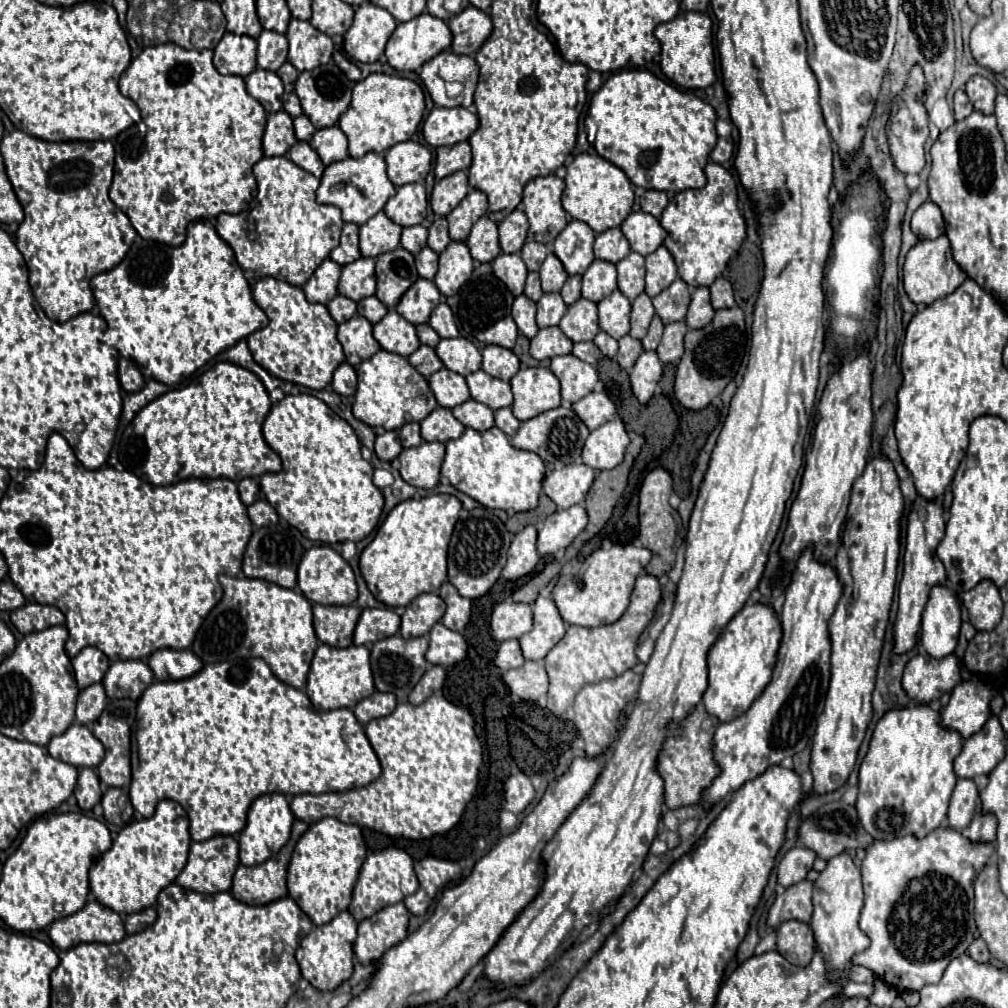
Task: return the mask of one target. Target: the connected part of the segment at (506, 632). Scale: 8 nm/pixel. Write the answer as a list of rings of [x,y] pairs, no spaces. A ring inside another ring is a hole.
[[[512,598],[497,603],[490,617],[492,637],[502,643],[518,639],[532,627],[532,609],[526,603],[515,603]]]

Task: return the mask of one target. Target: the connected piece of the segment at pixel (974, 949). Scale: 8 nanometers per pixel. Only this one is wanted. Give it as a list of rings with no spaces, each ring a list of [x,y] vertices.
[[[976,939],[976,941],[968,947],[968,953],[970,953],[970,957],[972,957],[974,961],[978,961],[978,963],[988,963],[988,959],[990,959],[990,953],[988,953],[988,947],[986,947],[984,939]]]

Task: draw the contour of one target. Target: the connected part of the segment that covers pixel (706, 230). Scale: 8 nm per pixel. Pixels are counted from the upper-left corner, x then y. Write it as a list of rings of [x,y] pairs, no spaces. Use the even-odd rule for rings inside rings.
[[[708,163],[706,185],[702,189],[686,189],[672,195],[664,209],[660,223],[668,231],[664,247],[672,253],[678,275],[690,287],[714,283],[714,279],[726,269],[730,257],[738,251],[746,237],[746,225],[738,209],[738,193],[734,177],[718,163]]]

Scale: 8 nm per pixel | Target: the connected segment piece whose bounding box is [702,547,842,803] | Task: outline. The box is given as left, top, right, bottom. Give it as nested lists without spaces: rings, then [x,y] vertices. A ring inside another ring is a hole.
[[[812,547],[804,549],[802,555],[796,561],[796,567],[790,575],[790,583],[786,587],[786,601],[780,613],[784,637],[782,645],[778,651],[778,661],[774,667],[772,681],[764,689],[764,693],[752,703],[752,707],[738,715],[736,719],[728,723],[720,723],[714,735],[714,759],[718,761],[722,773],[718,779],[714,779],[712,787],[706,789],[706,795],[702,801],[716,803],[724,799],[728,793],[736,791],[742,787],[746,781],[758,777],[762,771],[766,771],[772,765],[780,765],[786,757],[792,757],[794,753],[800,753],[810,739],[816,733],[818,717],[824,711],[824,701],[826,701],[826,691],[830,683],[830,653],[832,653],[832,643],[830,643],[830,631],[828,631],[828,621],[838,605],[838,599],[842,597],[842,581],[838,579],[838,573],[834,571],[832,565],[820,563],[814,559]]]

